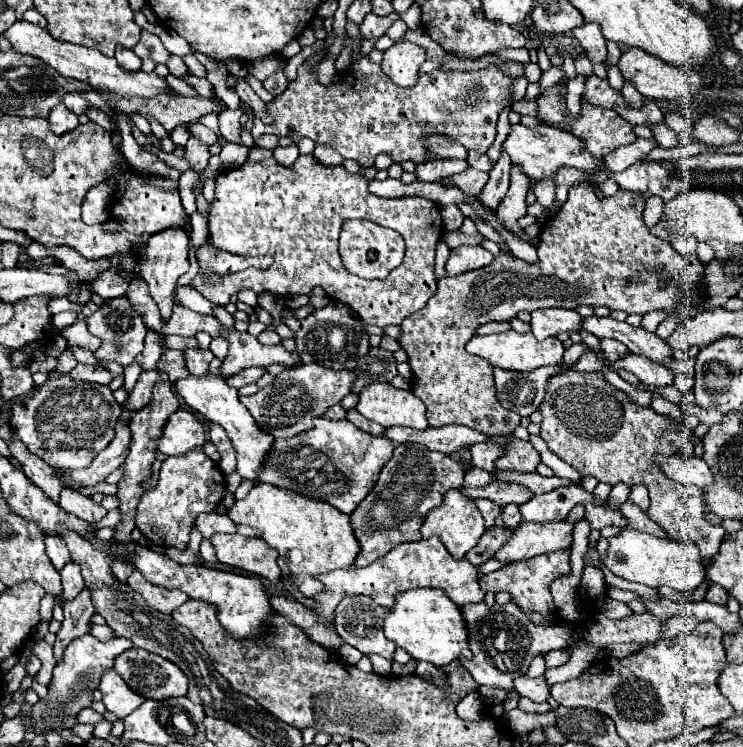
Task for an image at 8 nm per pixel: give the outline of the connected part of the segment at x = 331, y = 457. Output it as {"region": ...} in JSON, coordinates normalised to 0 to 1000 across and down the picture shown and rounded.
{"region":[[[421,561],[421,572],[394,588],[370,588],[367,604],[346,644],[378,655],[394,655],[419,668],[437,671],[462,687],[475,687],[510,641],[513,628],[526,614],[532,593],[502,585],[480,574],[467,561]]]}

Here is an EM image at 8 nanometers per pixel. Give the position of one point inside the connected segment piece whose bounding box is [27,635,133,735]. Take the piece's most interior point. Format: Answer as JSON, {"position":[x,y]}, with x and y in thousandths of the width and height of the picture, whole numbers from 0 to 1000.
{"position":[101,909]}

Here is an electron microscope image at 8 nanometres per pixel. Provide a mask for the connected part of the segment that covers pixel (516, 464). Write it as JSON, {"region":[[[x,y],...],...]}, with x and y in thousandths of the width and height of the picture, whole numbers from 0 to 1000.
{"region":[[[688,585],[685,590],[685,604],[680,612],[669,617],[669,628],[682,628],[682,631],[707,631],[717,633],[720,625],[728,620],[725,606],[717,601],[715,593],[701,590],[696,585]]]}

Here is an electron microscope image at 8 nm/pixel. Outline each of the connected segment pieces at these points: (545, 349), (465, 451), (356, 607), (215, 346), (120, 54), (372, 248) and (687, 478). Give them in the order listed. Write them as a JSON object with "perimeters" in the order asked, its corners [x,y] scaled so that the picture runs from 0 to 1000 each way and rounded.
{"perimeters":[[[[690,440],[680,446],[666,446],[666,448],[639,448],[629,459],[629,470],[639,478],[647,478],[658,483],[664,491],[672,494],[685,494],[685,497],[717,497],[731,489],[744,489],[758,481],[758,459],[750,451],[739,451],[734,456],[723,456],[717,446],[696,446]]],[[[620,598],[618,604],[612,604],[612,606],[607,606],[604,609],[607,614],[615,614],[615,617],[620,617],[623,620],[623,628],[626,631],[631,631],[637,622],[634,622],[634,604],[631,604],[631,598]]],[[[489,797],[464,802],[459,813],[454,813],[451,842],[464,861],[483,869],[489,877],[507,874],[513,880],[526,880],[532,863],[518,855],[513,845],[518,818],[518,813],[510,813],[502,802],[491,802]]],[[[289,451],[284,456],[284,462],[281,462],[281,467],[284,467],[287,475],[297,483],[307,475],[307,465],[308,459],[300,451]]],[[[157,63],[155,79],[157,79],[157,84],[163,84],[163,90],[168,90],[171,95],[187,95],[187,92],[190,92],[190,79],[187,79],[176,66]]],[[[474,293],[460,301],[456,339],[470,365],[480,365],[491,373],[518,373],[542,349],[545,325],[529,307],[513,304],[499,296]]],[[[882,609],[879,617],[900,641],[908,641],[914,647],[935,649],[941,655],[949,655],[954,652],[954,647],[960,647],[952,620],[941,612],[917,614],[914,609]]]]}

